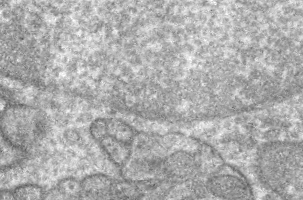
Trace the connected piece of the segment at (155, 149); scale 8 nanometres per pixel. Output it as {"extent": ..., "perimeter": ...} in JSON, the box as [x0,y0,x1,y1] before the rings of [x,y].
{"extent":[120,133,200,183],"perimeter":[[[136,133],[128,143],[128,158],[120,166],[123,180],[135,183],[167,180],[176,183],[194,178],[200,173],[200,149],[198,140],[177,133],[153,135]]]}

